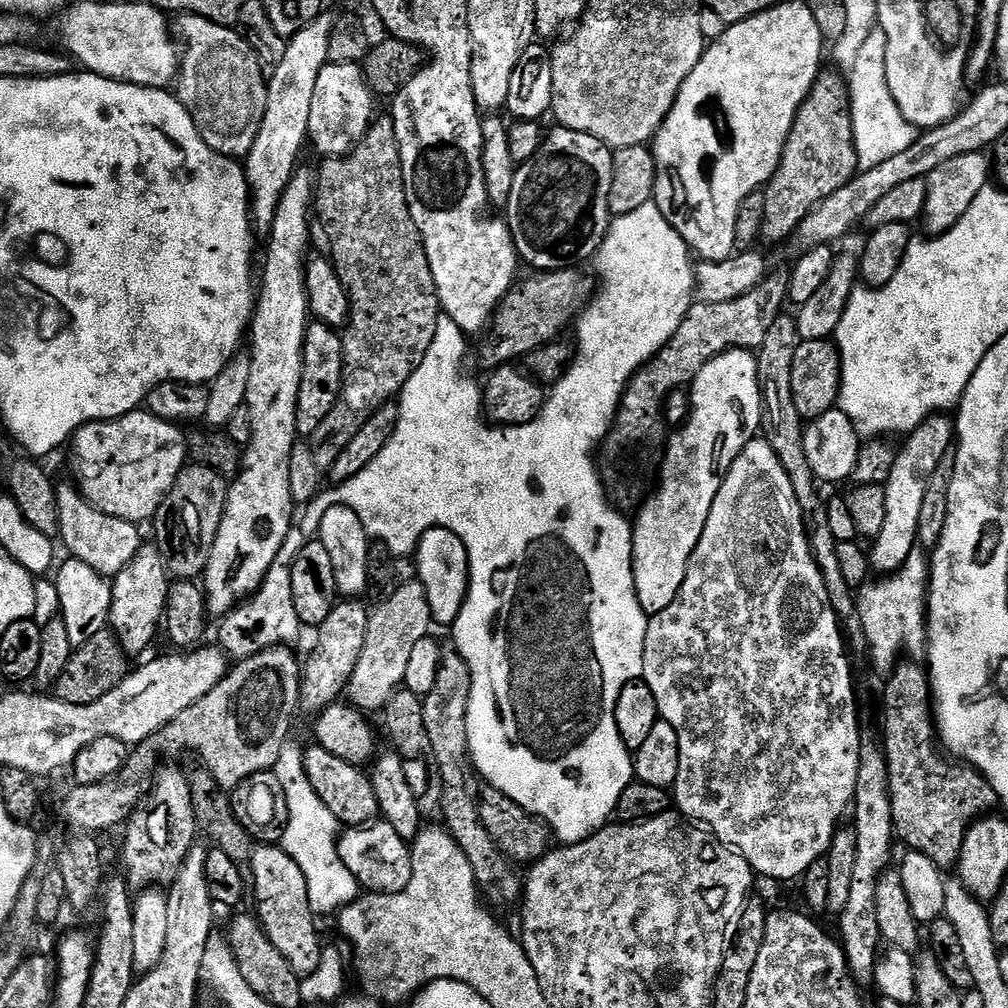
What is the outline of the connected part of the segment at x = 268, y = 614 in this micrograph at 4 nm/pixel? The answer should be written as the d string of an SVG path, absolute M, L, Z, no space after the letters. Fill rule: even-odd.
M299 526L292 527L287 532L278 557L271 564L262 587L255 596L249 597L243 604L237 605L221 621L219 645L225 653L234 660L241 661L246 657L274 647L291 645L303 631L304 625L298 618L294 607L293 574L294 560L306 545L308 537Z

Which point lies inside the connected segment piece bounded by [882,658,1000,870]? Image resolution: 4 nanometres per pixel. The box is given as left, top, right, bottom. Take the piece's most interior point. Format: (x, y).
(934, 800)

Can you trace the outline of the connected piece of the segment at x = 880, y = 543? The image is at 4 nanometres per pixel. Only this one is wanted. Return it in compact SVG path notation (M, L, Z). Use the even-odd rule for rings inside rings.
M937 414L927 419L909 433L908 442L893 459L890 478L884 485L886 492L886 521L878 537L873 541L870 562L873 568L888 576L899 570L908 560L912 550L918 546L918 521L922 514L922 503L926 498L930 482L942 462L949 455L955 441L955 421L946 414Z

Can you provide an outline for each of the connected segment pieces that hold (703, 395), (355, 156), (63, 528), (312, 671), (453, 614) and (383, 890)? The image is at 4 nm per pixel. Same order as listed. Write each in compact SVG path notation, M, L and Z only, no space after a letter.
M732 348L715 356L692 379L692 413L688 421L667 437L662 449L660 489L639 505L632 530L632 569L638 602L650 618L662 614L686 578L690 554L706 530L706 518L732 464L752 440L764 420L757 353Z
M391 115L374 119L368 132L347 156L328 158L323 163L316 172L314 212L320 215L320 224L328 235L327 251L350 302L348 322L342 332L344 386L340 389L340 401L322 418L322 426L318 426L310 438L314 462L321 470L331 470L334 462L338 462L338 454L350 446L364 423L381 406L395 401L414 370L418 370L422 358L426 358L426 350L430 350L430 342L434 342L434 330L438 330L442 309L434 274L430 274L424 239L406 202L402 158Z
M75 483L56 484L58 498L58 518L60 519L59 539L68 547L67 555L74 560L86 562L99 576L114 578L138 554L142 537L141 529L129 520L114 518L98 510L80 493Z
M344 598L334 606L330 618L318 625L320 632L316 636L316 649L312 652L308 664L302 668L300 685L300 707L306 713L319 714L325 708L337 703L345 695L354 666L362 658L362 648L366 646L366 632L370 626L370 608L360 598Z
M428 528L414 553L416 572L430 602L430 614L437 625L451 626L461 616L468 597L468 551L448 528Z
M383 822L361 824L358 828L348 828L339 842L342 862L346 862L346 870L354 874L361 889L372 894L393 896L396 892L404 892L410 886L412 849L409 841L398 838L394 826Z

